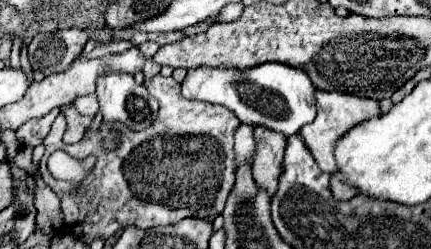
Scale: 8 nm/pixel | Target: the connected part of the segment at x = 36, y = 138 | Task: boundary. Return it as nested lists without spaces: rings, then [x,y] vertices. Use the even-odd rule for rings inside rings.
[[[56,108],[56,110],[52,110],[50,114],[42,116],[42,118],[36,118],[36,120],[26,122],[22,128],[16,130],[16,138],[18,138],[18,142],[20,142],[22,146],[30,146],[30,148],[42,144],[42,140],[44,140],[46,134],[50,132],[52,122],[56,120],[56,116],[58,116],[60,112],[62,112],[62,110]]]

